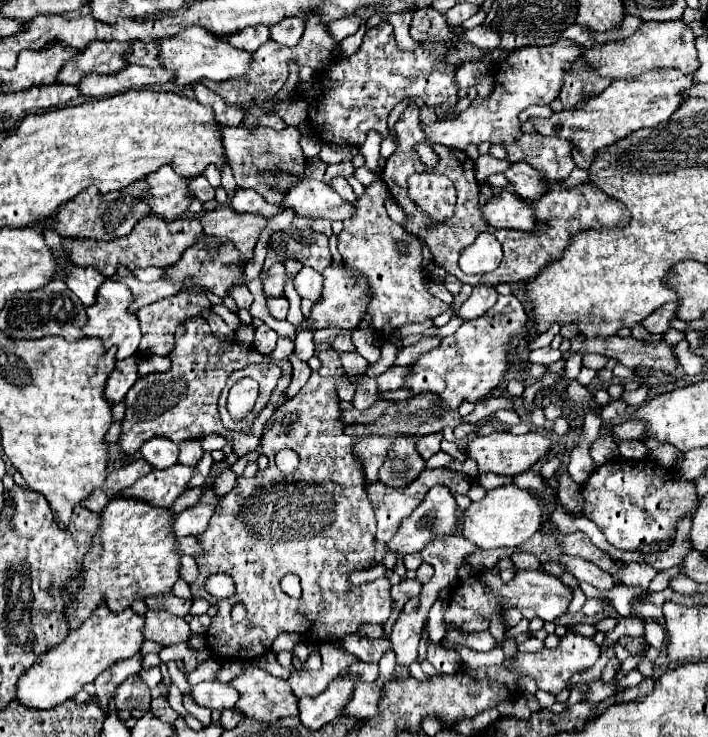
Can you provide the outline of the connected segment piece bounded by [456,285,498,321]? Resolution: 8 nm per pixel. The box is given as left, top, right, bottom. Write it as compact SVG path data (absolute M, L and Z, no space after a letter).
M476 285L472 295L460 305L460 309L456 313L464 321L480 317L480 315L484 315L484 311L488 311L496 303L496 299L498 299L498 293L494 291L494 287Z

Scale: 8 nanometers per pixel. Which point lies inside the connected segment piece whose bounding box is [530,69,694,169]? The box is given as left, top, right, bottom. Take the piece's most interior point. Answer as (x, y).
(627, 105)

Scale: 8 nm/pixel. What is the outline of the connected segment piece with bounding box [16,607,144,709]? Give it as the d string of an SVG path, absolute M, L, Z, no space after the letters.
M98 607L80 629L70 631L62 643L42 653L36 663L20 677L16 683L16 701L28 709L52 709L72 699L86 683L92 683L110 665L140 653L144 641L142 627L144 617L136 615L132 609L112 613L108 607Z

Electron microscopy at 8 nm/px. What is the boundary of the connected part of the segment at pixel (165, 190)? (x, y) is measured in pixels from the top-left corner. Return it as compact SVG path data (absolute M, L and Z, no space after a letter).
M162 165L156 173L146 177L148 181L148 205L154 215L174 221L186 213L192 197L188 195L188 179L176 175L170 165Z

